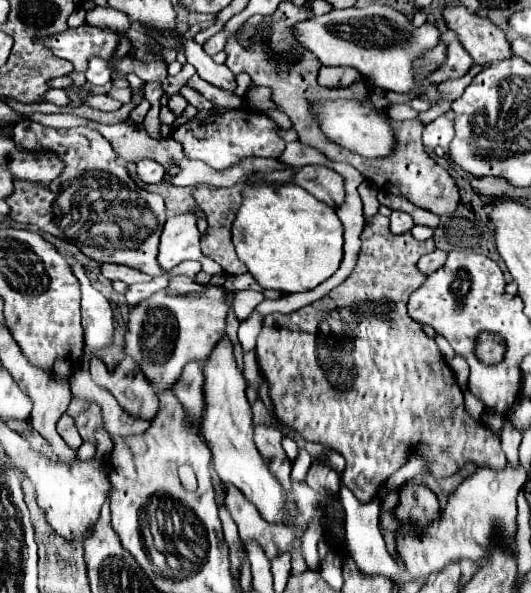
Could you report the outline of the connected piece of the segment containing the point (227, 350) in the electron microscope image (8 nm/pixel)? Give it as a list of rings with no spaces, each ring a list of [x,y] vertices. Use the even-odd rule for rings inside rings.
[[[223,339],[215,347],[215,353],[211,353],[207,363],[203,363],[203,375],[205,375],[203,437],[209,445],[209,449],[213,451],[213,467],[217,471],[217,475],[221,477],[221,481],[225,485],[237,487],[243,493],[243,497],[255,505],[255,509],[259,511],[259,515],[265,521],[293,527],[295,539],[293,539],[289,551],[292,573],[297,575],[306,571],[307,565],[300,550],[301,537],[303,537],[305,529],[309,527],[309,521],[315,515],[321,515],[321,507],[317,507],[317,505],[325,505],[325,499],[317,491],[313,491],[307,483],[293,483],[291,491],[287,493],[279,485],[279,481],[275,477],[271,477],[269,469],[263,467],[261,455],[259,455],[255,441],[253,441],[253,413],[251,413],[251,405],[245,397],[247,385],[235,365],[231,343],[227,339]],[[291,501],[297,505],[297,515],[293,515],[293,517],[285,513],[285,503],[291,503]]]

